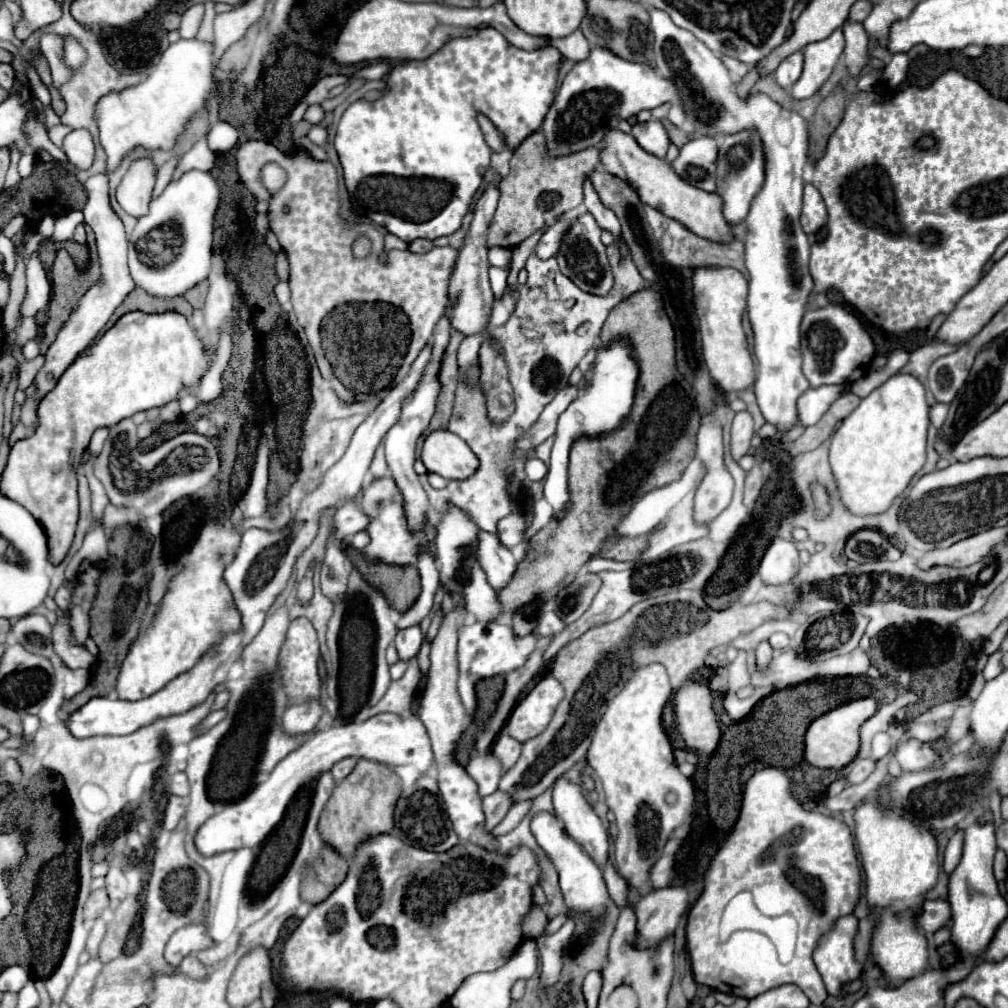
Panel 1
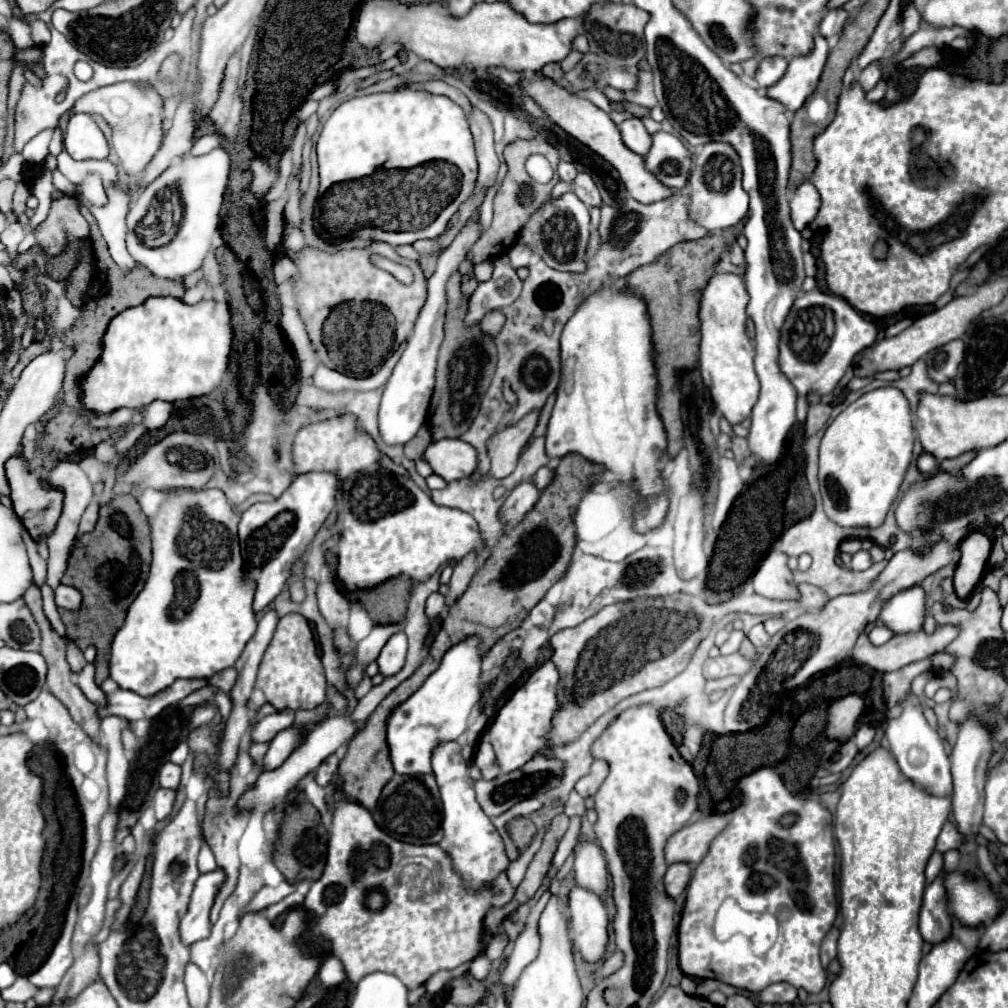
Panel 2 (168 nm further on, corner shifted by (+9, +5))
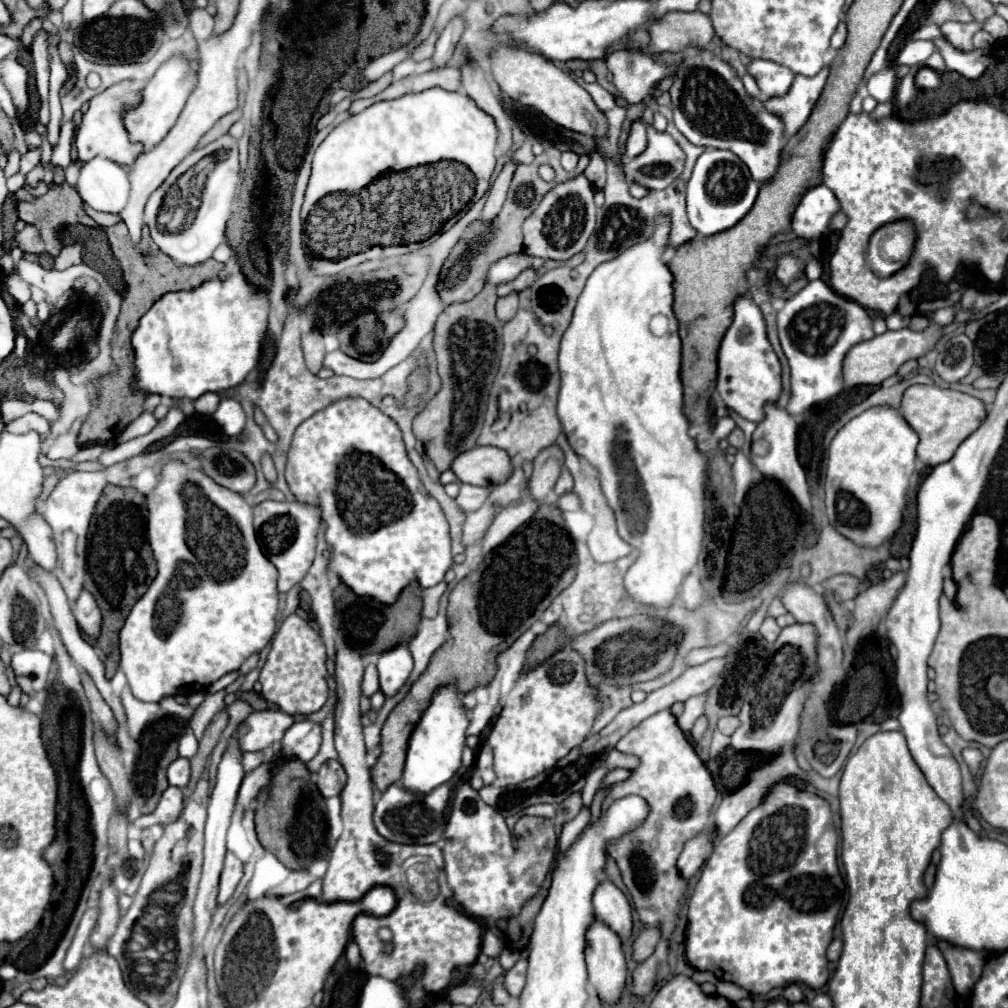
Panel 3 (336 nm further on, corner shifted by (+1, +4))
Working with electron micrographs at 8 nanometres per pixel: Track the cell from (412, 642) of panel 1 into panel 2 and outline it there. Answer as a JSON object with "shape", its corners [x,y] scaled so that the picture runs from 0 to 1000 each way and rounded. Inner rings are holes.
{"shape":[[[393,627],[385,637],[383,641],[379,643],[377,651],[375,651],[375,667],[379,671],[389,671],[393,667],[399,665],[401,661],[401,655],[403,655],[403,641],[405,641],[405,635],[403,635],[403,629],[401,627]]]}

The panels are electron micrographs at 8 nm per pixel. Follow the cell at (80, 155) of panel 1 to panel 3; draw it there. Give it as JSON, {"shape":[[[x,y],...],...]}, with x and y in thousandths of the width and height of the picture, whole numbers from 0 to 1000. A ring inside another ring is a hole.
{"shape":[[[131,80],[117,82],[109,88],[105,88],[103,92],[95,94],[89,100],[87,110],[81,114],[79,124],[75,126],[73,140],[75,140],[75,148],[77,148],[77,158],[85,162],[93,156],[105,156],[119,164],[131,164],[133,158],[141,152],[141,146],[139,146],[139,142],[127,140],[127,132],[121,124],[121,108],[123,108],[123,102],[129,102],[129,106],[133,106],[137,100],[139,100],[139,84],[131,82]]]}

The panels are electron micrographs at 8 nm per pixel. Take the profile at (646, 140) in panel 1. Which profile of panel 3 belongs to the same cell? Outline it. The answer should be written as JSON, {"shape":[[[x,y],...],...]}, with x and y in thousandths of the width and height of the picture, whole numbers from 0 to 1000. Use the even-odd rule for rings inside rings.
{"shape":[[[629,120],[627,128],[625,128],[623,142],[621,142],[621,156],[633,156],[635,152],[641,150],[641,144],[643,144],[641,124],[635,120]]]}

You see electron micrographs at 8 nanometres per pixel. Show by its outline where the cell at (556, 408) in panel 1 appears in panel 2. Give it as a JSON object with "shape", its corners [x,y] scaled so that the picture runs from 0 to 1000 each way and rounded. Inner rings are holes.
{"shape":[[[534,407],[526,409],[514,421],[500,425],[498,429],[490,431],[484,437],[484,450],[488,456],[488,462],[482,472],[496,476],[496,474],[502,474],[512,464],[512,458],[516,454],[516,444],[524,438],[526,431],[530,429],[534,411],[536,411]]]}

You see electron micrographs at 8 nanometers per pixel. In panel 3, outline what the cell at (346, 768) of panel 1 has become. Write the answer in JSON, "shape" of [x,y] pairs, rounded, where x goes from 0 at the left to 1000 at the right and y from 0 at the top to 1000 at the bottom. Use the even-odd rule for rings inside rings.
{"shape":[[[325,755],[325,757],[321,757],[321,761],[317,761],[313,779],[321,791],[335,789],[339,785],[341,777],[343,777],[343,769],[341,769],[337,755]]]}

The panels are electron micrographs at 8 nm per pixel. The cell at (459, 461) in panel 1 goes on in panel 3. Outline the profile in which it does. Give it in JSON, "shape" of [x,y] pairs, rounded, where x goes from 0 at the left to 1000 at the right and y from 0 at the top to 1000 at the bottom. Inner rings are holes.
{"shape":[[[468,443],[450,453],[446,465],[456,479],[466,481],[500,479],[508,469],[502,447],[496,447],[494,443]]]}

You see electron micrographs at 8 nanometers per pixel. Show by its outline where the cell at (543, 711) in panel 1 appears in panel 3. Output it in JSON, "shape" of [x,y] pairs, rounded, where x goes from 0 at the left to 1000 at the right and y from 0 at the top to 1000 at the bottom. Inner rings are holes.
{"shape":[[[565,642],[550,648],[536,662],[516,670],[484,729],[494,771],[490,779],[512,779],[550,761],[554,753],[581,733],[593,705],[595,695],[589,693],[589,684],[583,682],[579,674],[579,656]]]}

